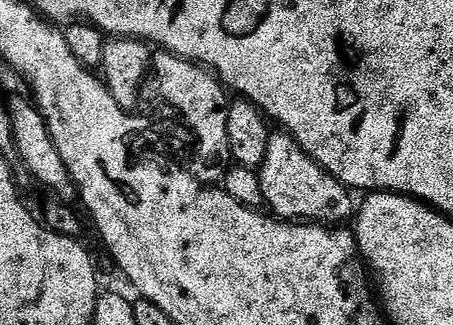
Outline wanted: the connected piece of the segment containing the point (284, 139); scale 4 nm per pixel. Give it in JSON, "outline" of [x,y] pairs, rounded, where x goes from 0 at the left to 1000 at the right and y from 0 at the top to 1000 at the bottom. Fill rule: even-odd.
{"outline":[[[611,409],[594,428],[589,492],[572,526],[585,634],[609,668],[634,683],[768,686],[762,680],[768,671],[773,680],[784,658],[784,609],[770,575],[757,569],[740,538],[724,535],[693,486],[678,480],[678,468],[669,468],[669,455],[640,412]]]}

